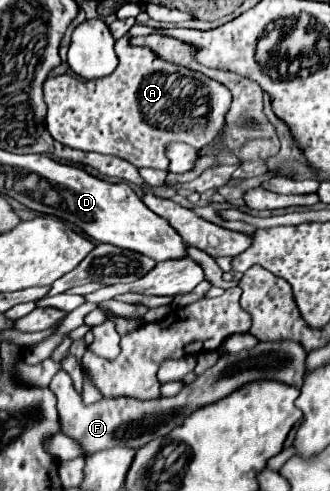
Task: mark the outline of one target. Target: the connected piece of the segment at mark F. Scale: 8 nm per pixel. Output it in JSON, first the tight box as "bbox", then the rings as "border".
{"bbox":[19,341,307,453],"border":[[[263,341],[263,343],[257,343],[253,349],[221,355],[213,367],[209,367],[203,375],[199,375],[191,385],[185,385],[175,397],[169,397],[169,399],[159,397],[151,401],[135,401],[131,397],[113,397],[113,399],[101,399],[95,405],[83,405],[81,395],[75,391],[71,377],[65,371],[61,371],[61,365],[55,361],[43,361],[35,367],[29,367],[23,361],[23,369],[19,369],[19,373],[23,373],[23,381],[39,387],[43,385],[47,387],[49,381],[53,379],[49,387],[57,397],[57,409],[61,415],[63,433],[79,441],[89,453],[95,453],[109,447],[139,449],[141,445],[147,445],[157,437],[165,437],[173,429],[181,427],[183,421],[193,411],[227,397],[229,393],[233,393],[235,389],[239,389],[249,381],[275,379],[285,385],[301,387],[307,373],[305,361],[307,361],[307,351],[295,341]]]}

